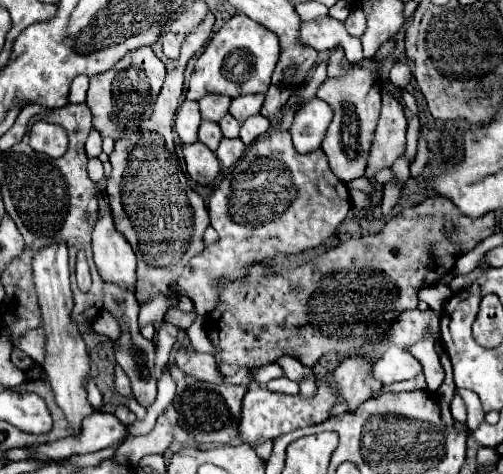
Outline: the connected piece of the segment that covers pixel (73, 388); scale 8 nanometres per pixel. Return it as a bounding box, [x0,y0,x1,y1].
[33,241,93,437]

